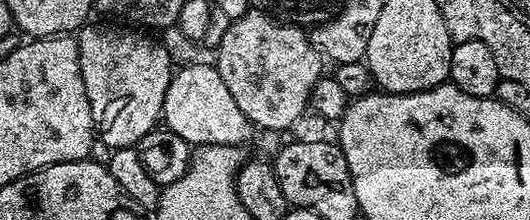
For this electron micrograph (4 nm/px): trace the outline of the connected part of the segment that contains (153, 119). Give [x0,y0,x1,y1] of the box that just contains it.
[77,24,172,151]

